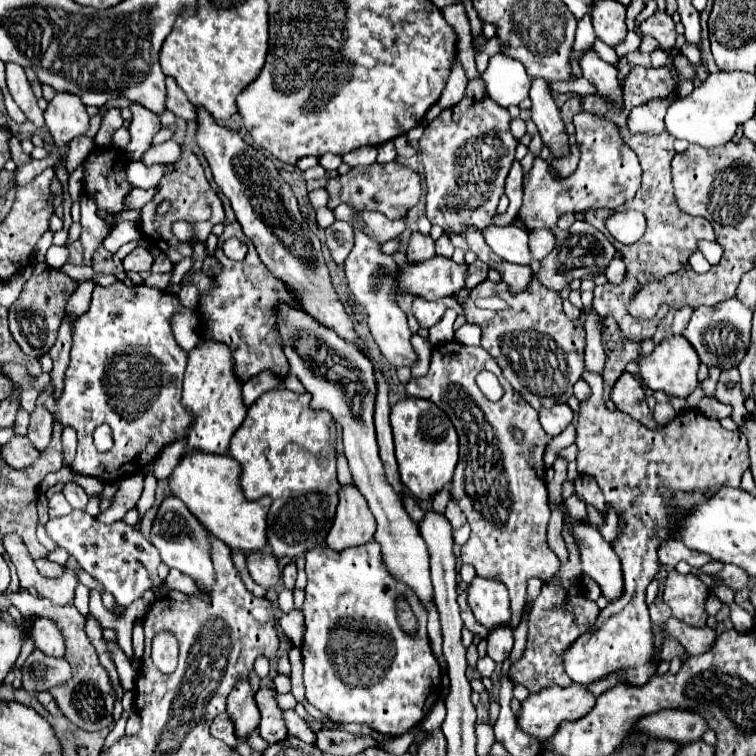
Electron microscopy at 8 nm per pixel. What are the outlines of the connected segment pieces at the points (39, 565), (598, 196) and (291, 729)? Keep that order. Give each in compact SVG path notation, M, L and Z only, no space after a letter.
M36 559L34 563L36 563L36 569L38 569L38 573L42 577L58 577L58 575L62 575L62 565L52 563L50 559Z
M582 111L574 115L573 122L582 153L578 169L570 177L556 181L550 175L546 161L538 157L534 159L532 169L524 179L524 205L518 217L526 223L528 229L554 227L562 213L580 213L586 209L600 209L600 207L616 209L624 205L628 199L632 199L632 195L636 195L640 187L638 157L622 141L620 131L612 121Z
M284 711L284 721L286 721L286 727L288 727L288 733L308 745L314 745L316 743L316 733L310 731L310 727L304 723L304 719L300 719L296 715L296 711Z

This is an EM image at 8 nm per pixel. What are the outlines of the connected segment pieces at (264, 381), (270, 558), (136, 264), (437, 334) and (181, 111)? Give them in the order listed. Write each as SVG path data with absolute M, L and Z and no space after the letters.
M264 371L264 373L248 379L242 385L242 401L244 401L246 407L250 407L256 397L260 397L262 393L266 393L270 389L276 389L276 387L282 387L282 379Z
M262 551L248 553L246 555L246 567L248 567L252 581L262 585L264 589L270 589L280 581L280 569L278 569L274 555L268 555Z
M136 247L132 253L128 253L122 261L124 265L124 271L136 271L136 273L142 273L142 271L150 271L152 267L152 255L146 247Z
M448 309L444 321L442 323L436 323L436 327L430 329L430 343L434 347L438 347L442 343L450 343L454 339L454 331L452 331L454 321L456 321L456 311L454 309Z
M166 79L166 89L168 89L168 111L172 111L176 117L182 117L184 121L196 121L196 109L192 103L188 103L184 91L176 87L172 79Z

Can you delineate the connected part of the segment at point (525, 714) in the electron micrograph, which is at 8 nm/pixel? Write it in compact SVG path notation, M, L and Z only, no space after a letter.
M572 683L570 687L560 687L560 685L554 685L554 687L548 687L540 693L534 693L530 695L524 703L522 703L522 711L518 715L518 725L524 733L530 733L534 737L538 737L540 741L552 737L560 723L564 721L578 721L582 717L588 715L588 711L592 711L596 703L596 697L584 687L584 685L578 685L578 683Z

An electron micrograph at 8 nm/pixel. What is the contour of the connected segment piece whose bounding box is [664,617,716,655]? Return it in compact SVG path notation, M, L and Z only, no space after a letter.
M670 617L664 625L664 631L672 637L676 637L684 647L688 655L700 655L710 651L716 643L716 631L706 627L690 627L680 623L676 617Z

